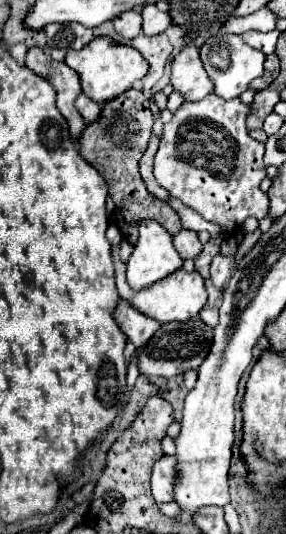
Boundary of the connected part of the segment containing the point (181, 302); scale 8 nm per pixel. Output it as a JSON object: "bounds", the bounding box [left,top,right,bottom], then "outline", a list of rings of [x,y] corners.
{"bounds":[115,257,207,324],"outline":[[[118,257],[115,259],[115,284],[119,290],[119,296],[123,300],[133,302],[133,306],[149,316],[155,318],[157,322],[165,324],[165,322],[185,322],[193,316],[197,316],[201,312],[201,308],[207,304],[207,290],[205,290],[205,280],[199,276],[199,272],[185,272],[185,270],[177,270],[177,274],[171,274],[165,278],[165,282],[157,282],[153,286],[149,286],[147,290],[141,292],[133,292],[127,282],[125,282],[125,264]]]}

